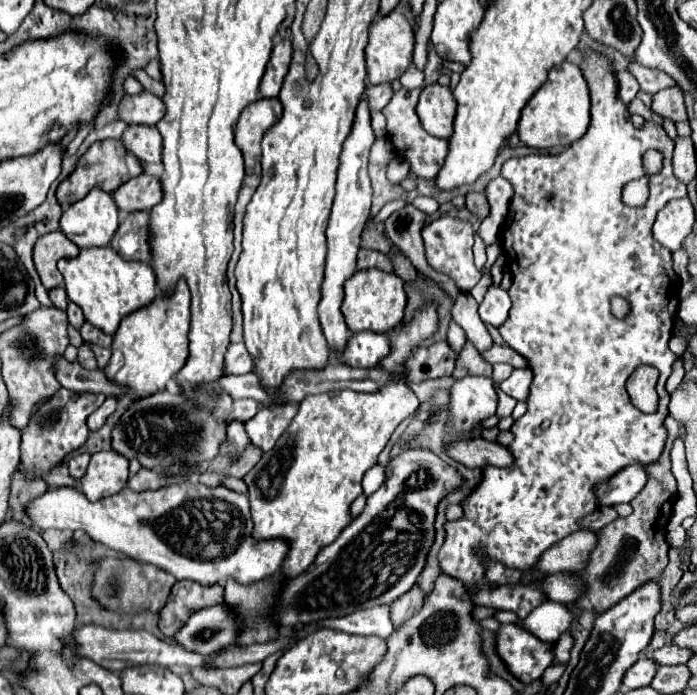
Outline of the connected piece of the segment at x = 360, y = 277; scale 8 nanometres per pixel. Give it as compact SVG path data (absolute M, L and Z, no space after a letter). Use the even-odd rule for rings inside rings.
M357 270L345 282L345 300L343 300L343 316L353 334L357 332L389 332L397 328L403 320L407 306L407 294L403 290L403 280L397 274L387 274L381 270Z

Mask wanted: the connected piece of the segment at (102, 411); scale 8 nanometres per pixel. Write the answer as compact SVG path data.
M109 396L89 418L87 418L87 426L89 426L89 430L97 430L97 428L101 428L101 424L105 424L105 418L117 408L117 404L119 404L119 398L117 396Z

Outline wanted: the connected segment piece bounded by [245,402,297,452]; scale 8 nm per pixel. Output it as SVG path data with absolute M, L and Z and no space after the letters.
M291 402L281 406L261 408L261 412L257 412L257 416L245 424L249 442L263 452L271 450L275 442L281 438L281 434L287 430L295 414L297 414L297 406Z

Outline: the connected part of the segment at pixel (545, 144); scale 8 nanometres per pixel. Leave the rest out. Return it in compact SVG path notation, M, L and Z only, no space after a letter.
M563 62L549 70L549 80L543 84L537 94L527 102L527 106L521 112L517 134L519 140L531 148L551 148L551 146L569 146L575 140L579 140L587 128L589 128L589 114L591 98L589 98L589 86L583 78L581 68L575 62Z

